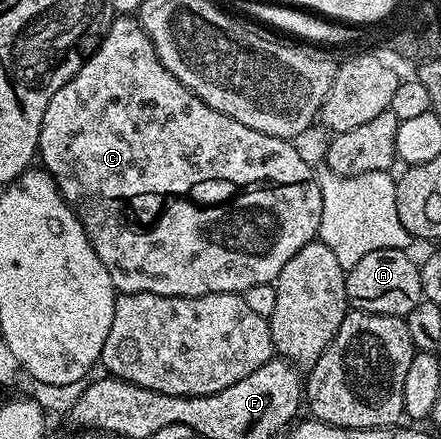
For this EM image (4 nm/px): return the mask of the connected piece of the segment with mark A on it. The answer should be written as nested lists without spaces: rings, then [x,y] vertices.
[[[400,247],[392,249],[376,249],[372,253],[364,253],[356,265],[346,271],[346,297],[349,306],[355,311],[367,311],[369,315],[396,315],[404,317],[416,309],[418,303],[423,302],[422,273],[417,262],[406,256],[407,252]]]

